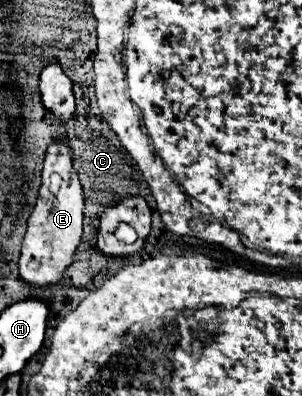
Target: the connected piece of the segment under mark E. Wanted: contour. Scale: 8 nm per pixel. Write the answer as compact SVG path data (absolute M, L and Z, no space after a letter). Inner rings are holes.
M55 141L45 155L43 185L39 189L39 197L33 207L33 213L29 215L29 221L27 221L27 233L25 233L23 249L19 257L21 279L29 287L57 285L63 279L67 267L75 259L75 251L81 243L81 233L83 233L83 189L73 169L71 149L63 141ZM51 173L59 173L63 179L61 189L55 195L49 191Z

